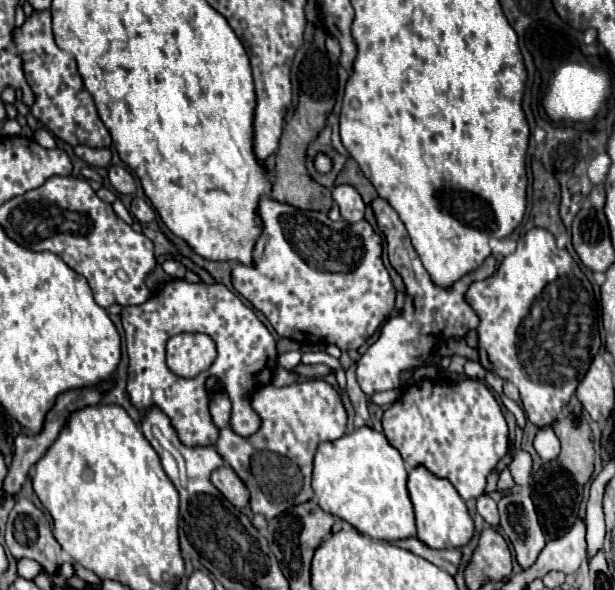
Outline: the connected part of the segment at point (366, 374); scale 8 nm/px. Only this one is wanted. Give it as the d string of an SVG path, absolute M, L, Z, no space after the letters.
M379 196L371 202L371 208L375 214L377 230L383 234L383 238L387 242L389 262L405 282L405 306L403 306L401 314L385 320L377 342L373 342L357 362L357 370L355 370L357 382L367 396L373 396L375 392L399 388L399 376L407 370L421 366L423 360L429 358L431 350L439 342L445 342L449 338L465 338L469 330L477 328L479 318L465 304L463 294L469 288L469 284L473 282L473 278L483 280L495 272L495 258L489 256L477 270L465 274L461 280L457 280L449 288L441 288L441 286L433 284L429 272L421 264L421 258L417 256L417 252L413 252L413 244L409 240L409 234L405 232L405 226L401 224L397 212L393 212L393 208L387 204L387 200L381 200Z

